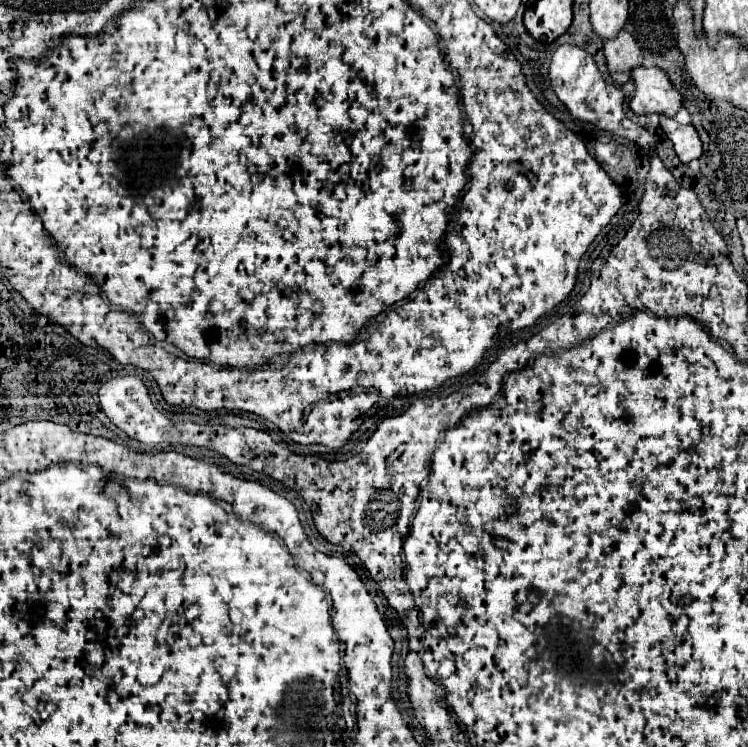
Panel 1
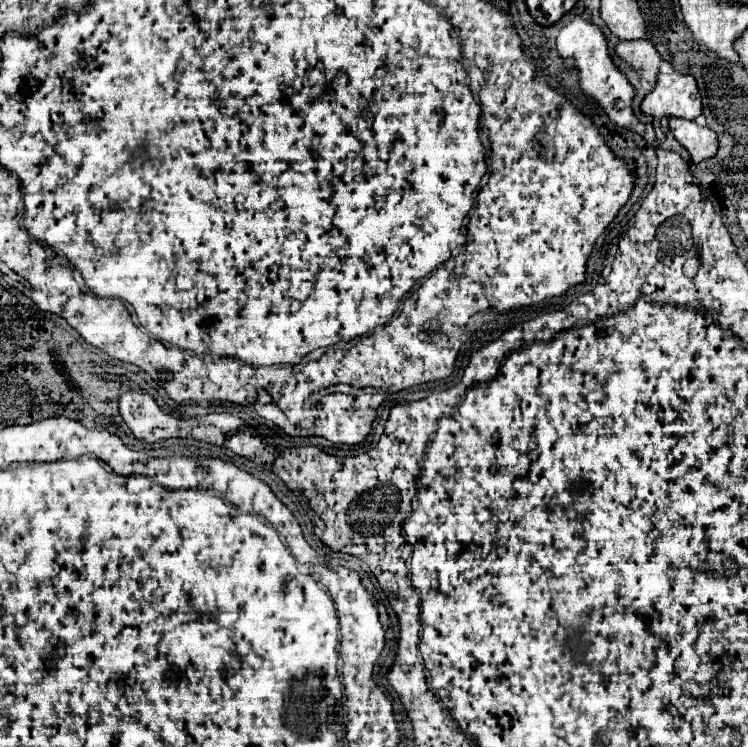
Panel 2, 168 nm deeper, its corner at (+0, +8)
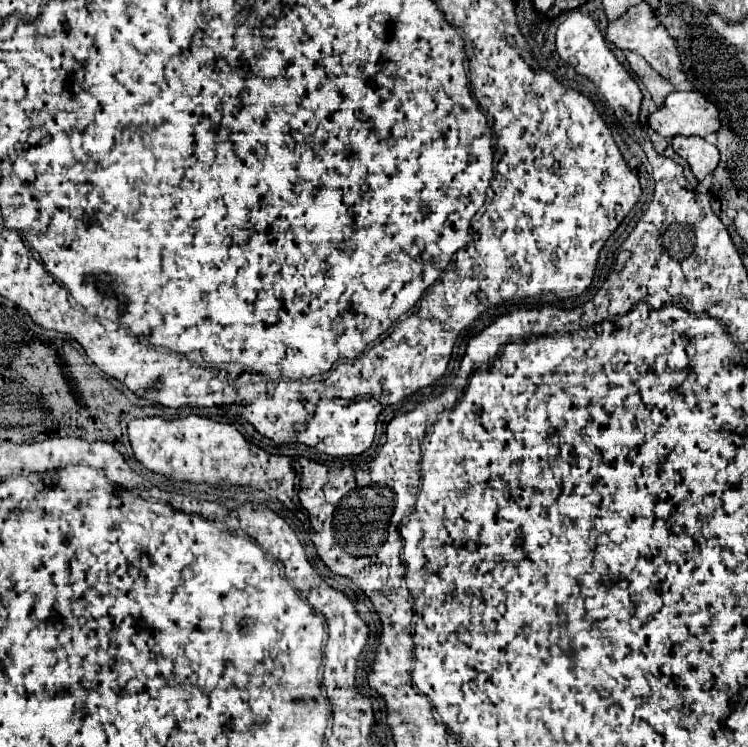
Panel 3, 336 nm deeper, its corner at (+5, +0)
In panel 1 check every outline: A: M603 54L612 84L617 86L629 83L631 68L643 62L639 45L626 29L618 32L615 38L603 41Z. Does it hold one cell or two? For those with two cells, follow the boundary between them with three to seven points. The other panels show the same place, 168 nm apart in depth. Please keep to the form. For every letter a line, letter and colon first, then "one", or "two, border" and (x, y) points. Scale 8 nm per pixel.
A: one

